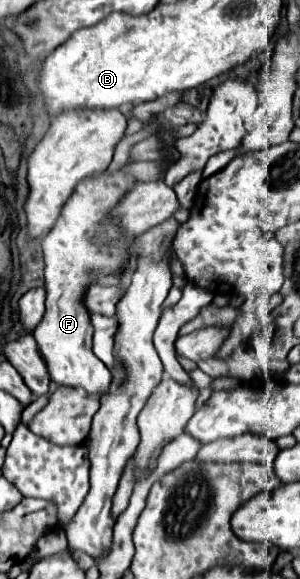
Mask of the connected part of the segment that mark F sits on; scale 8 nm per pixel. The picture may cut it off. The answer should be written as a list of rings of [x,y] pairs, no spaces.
[[[121,170],[113,174],[99,174],[89,180],[83,180],[69,202],[65,204],[61,218],[53,226],[53,230],[43,238],[43,254],[45,254],[45,290],[47,290],[47,312],[33,332],[39,352],[45,360],[51,382],[69,388],[83,388],[89,396],[105,396],[111,386],[111,370],[93,354],[91,336],[93,326],[89,320],[89,312],[83,306],[83,292],[95,278],[89,272],[99,272],[105,276],[113,276],[121,266],[125,266],[131,256],[133,238],[127,242],[119,242],[119,248],[105,246],[97,248],[93,240],[97,236],[105,236],[105,240],[117,238],[119,228],[107,226],[109,210],[119,202],[119,198],[131,188],[131,178]]]

